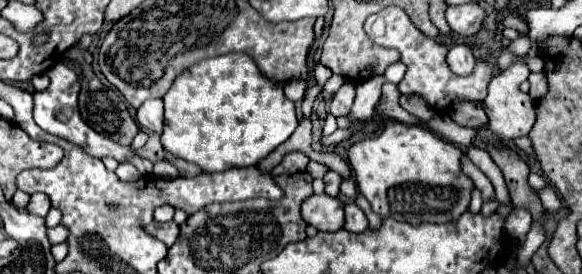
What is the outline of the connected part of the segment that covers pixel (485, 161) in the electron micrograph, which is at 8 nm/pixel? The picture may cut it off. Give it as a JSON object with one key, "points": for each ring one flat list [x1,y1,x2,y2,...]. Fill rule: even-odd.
{"points":[[468,146,468,150,466,150,466,154,470,156,470,160,490,178,490,182,494,184,494,190,496,190,496,198,500,200,500,204,506,204,508,200,510,200,510,196,508,196,508,188,506,188,506,182,504,182,504,176,502,176,502,172,498,170,498,166,492,162,492,158,490,158,490,154,484,150,484,148,480,148,480,146]]}

